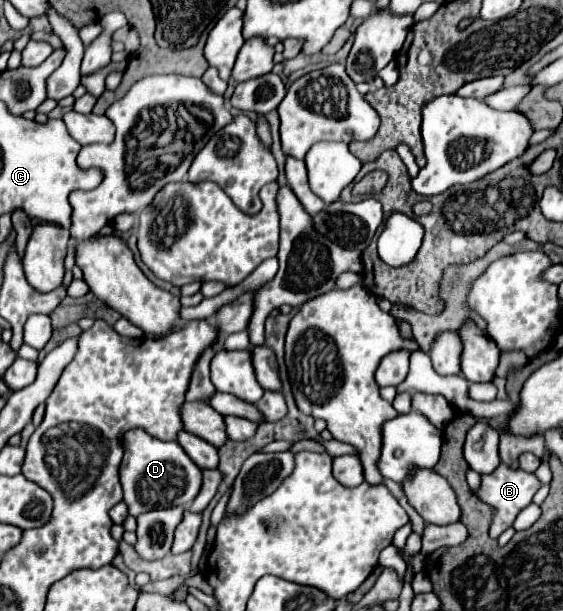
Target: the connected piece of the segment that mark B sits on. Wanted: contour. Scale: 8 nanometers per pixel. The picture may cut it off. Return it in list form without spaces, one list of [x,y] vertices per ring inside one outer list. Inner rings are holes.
[[[501,462],[491,474],[483,474],[481,476],[481,484],[479,488],[473,492],[477,494],[477,498],[485,504],[489,504],[495,512],[493,512],[493,520],[491,520],[491,526],[489,526],[489,536],[491,538],[497,538],[499,534],[503,534],[507,528],[513,526],[517,514],[531,504],[531,498],[535,496],[535,492],[541,488],[541,482],[537,480],[535,474],[529,474],[529,472],[523,472],[519,468],[511,468],[507,466],[505,462]],[[483,482],[485,482],[485,488],[483,488]]]

